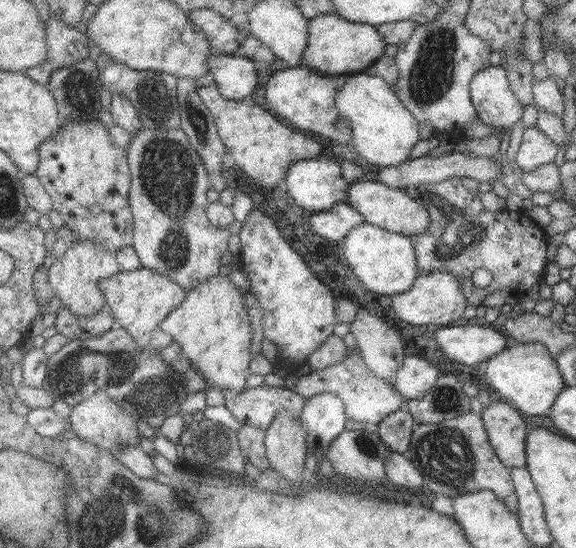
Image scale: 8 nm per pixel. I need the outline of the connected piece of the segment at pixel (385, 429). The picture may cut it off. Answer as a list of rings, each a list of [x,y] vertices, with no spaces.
[[[398,410],[373,427],[392,452],[408,454],[416,421],[410,412]]]

